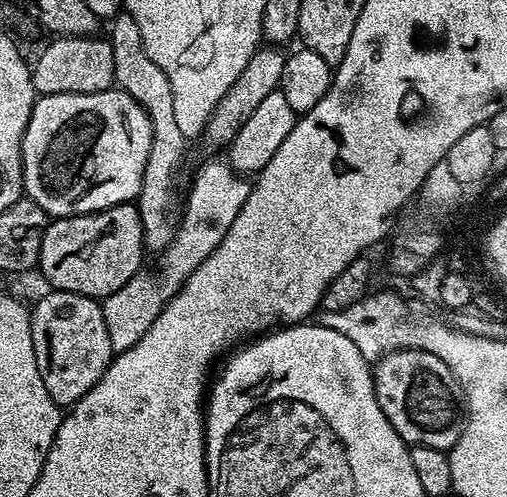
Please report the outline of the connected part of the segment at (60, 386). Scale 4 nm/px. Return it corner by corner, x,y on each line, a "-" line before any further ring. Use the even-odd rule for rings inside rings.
55,289
49,293
30,310
36,368
40,368
40,380
44,380
48,396
52,396
58,406
69,408
104,376
116,351
112,348
112,340
108,340
108,327
104,324
99,299

